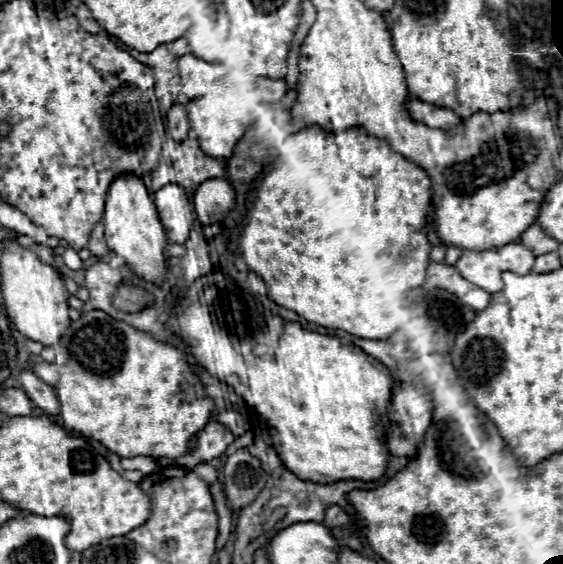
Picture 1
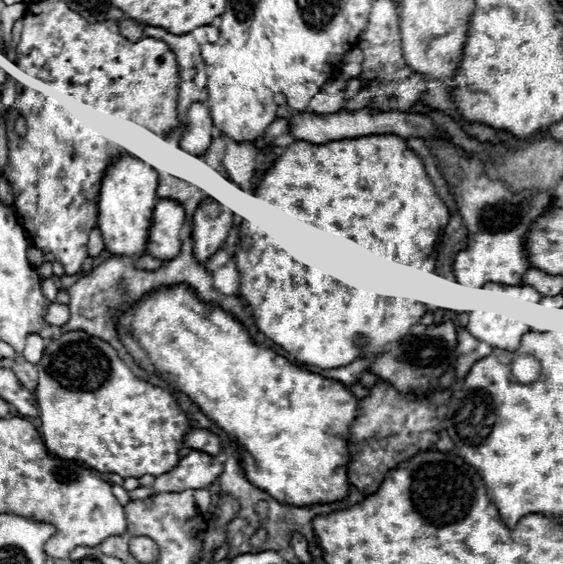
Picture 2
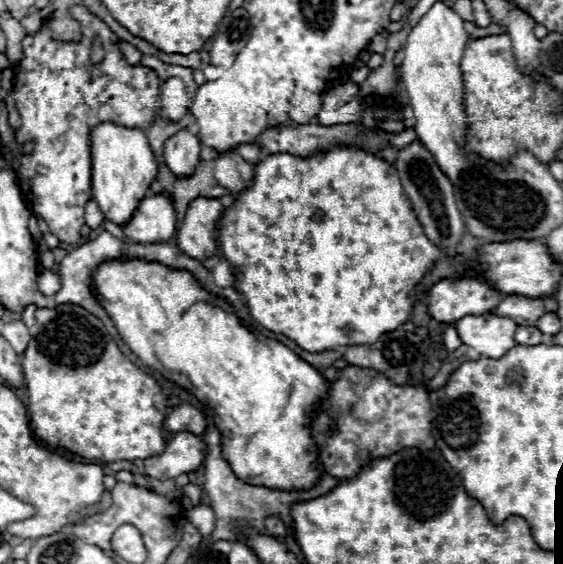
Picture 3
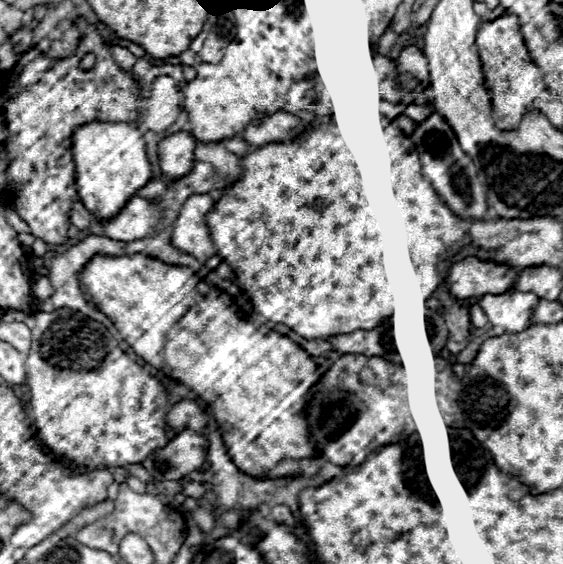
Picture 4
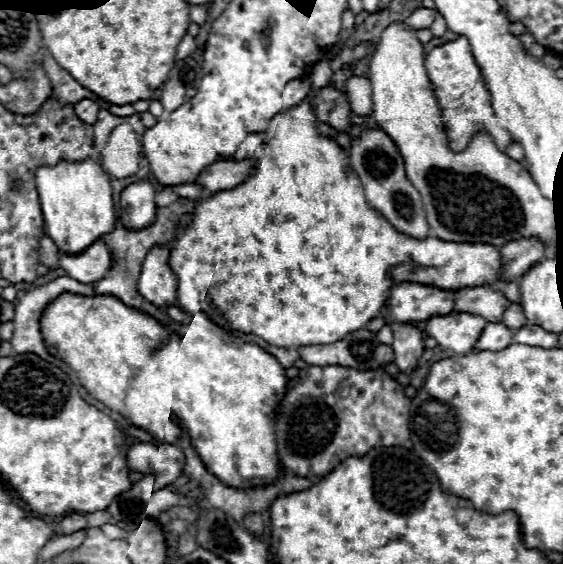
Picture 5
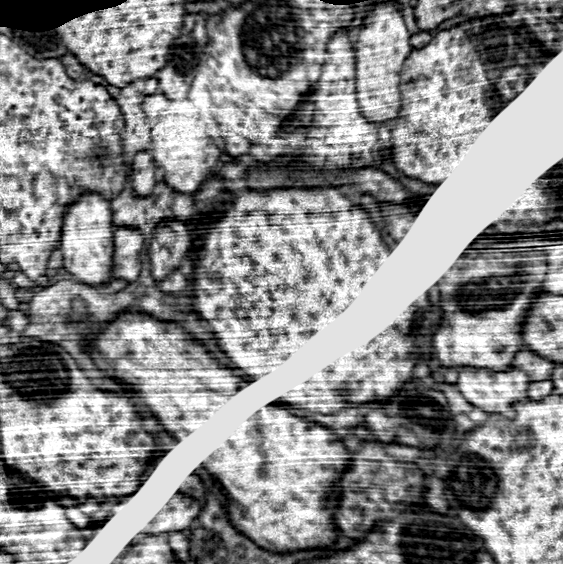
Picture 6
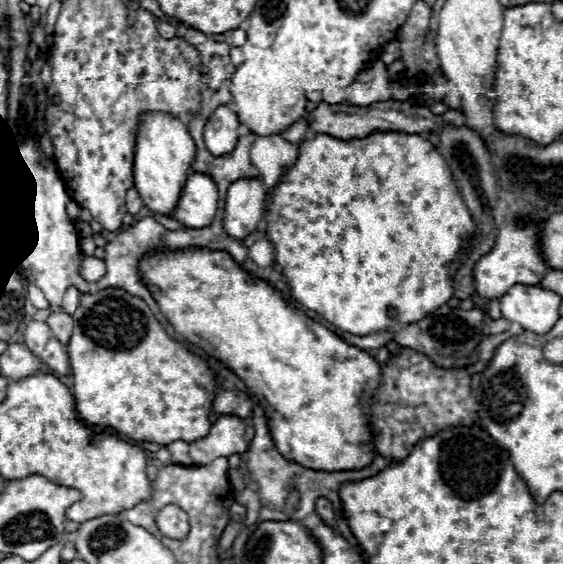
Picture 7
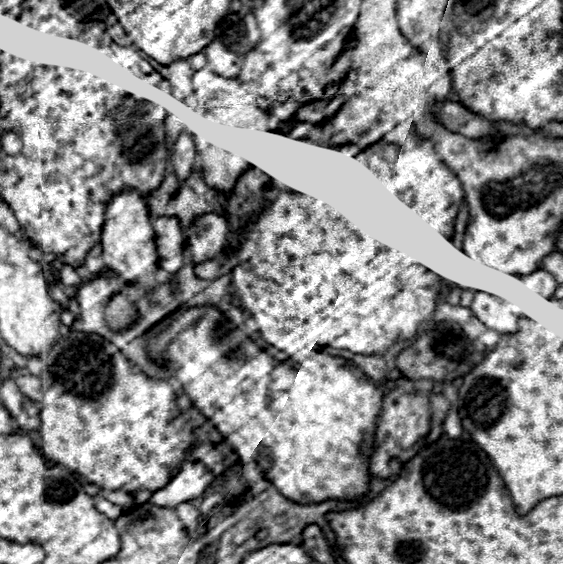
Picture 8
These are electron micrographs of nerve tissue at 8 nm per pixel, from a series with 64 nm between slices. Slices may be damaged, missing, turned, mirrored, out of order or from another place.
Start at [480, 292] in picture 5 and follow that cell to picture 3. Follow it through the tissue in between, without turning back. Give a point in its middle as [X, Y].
[526, 311]

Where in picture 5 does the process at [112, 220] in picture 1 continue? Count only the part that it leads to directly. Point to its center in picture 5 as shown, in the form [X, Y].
[76, 198]

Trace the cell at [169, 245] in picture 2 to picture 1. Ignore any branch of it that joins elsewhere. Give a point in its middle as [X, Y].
[176, 212]

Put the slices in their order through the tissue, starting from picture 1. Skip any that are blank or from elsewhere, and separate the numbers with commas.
1, 8, 6, 2, 7, 3, 4, 5

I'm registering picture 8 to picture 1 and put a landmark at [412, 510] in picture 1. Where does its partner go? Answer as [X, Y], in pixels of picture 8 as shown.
[398, 536]

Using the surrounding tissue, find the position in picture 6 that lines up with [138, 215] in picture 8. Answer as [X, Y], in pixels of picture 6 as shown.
[101, 227]

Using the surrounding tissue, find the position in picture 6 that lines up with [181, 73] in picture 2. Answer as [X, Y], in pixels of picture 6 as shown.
[123, 124]

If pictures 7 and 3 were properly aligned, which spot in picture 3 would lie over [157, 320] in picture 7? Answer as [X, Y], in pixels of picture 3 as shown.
[115, 339]

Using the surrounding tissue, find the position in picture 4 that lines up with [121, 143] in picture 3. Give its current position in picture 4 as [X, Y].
[110, 146]

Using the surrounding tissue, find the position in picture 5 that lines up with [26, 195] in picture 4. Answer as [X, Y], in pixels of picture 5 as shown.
[0, 238]

